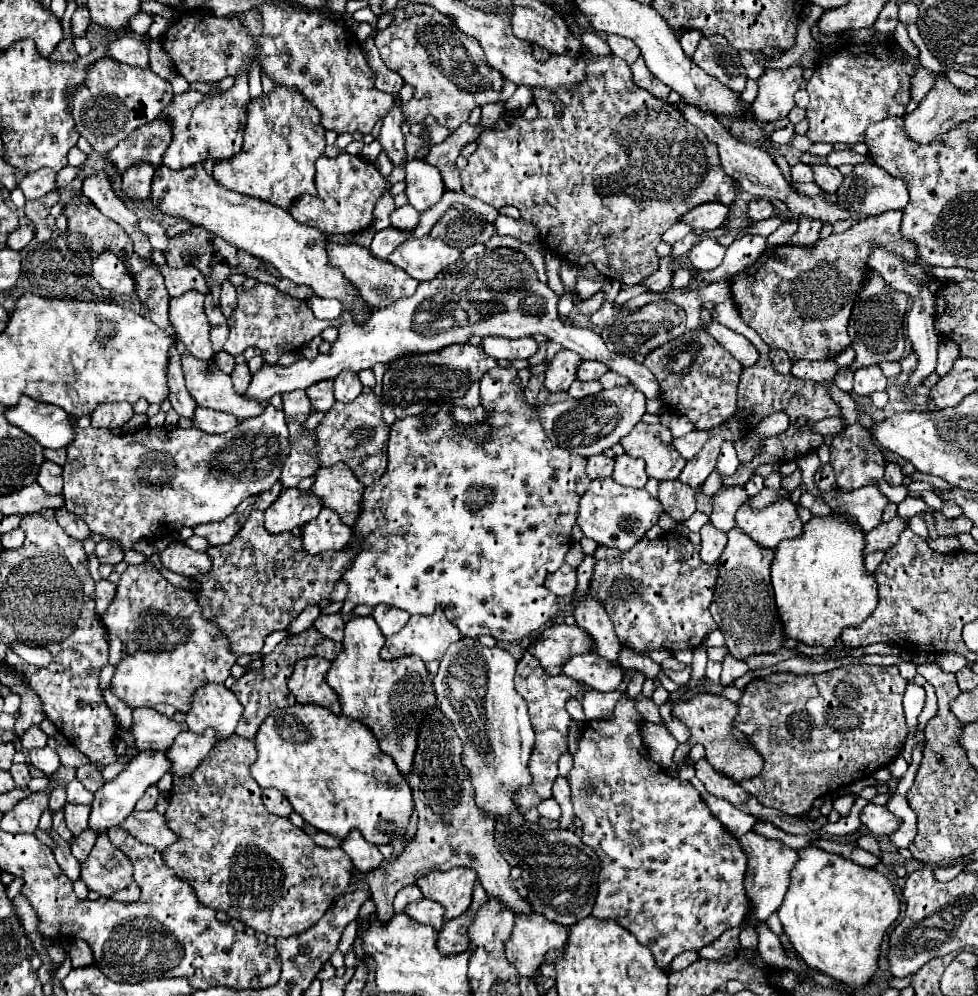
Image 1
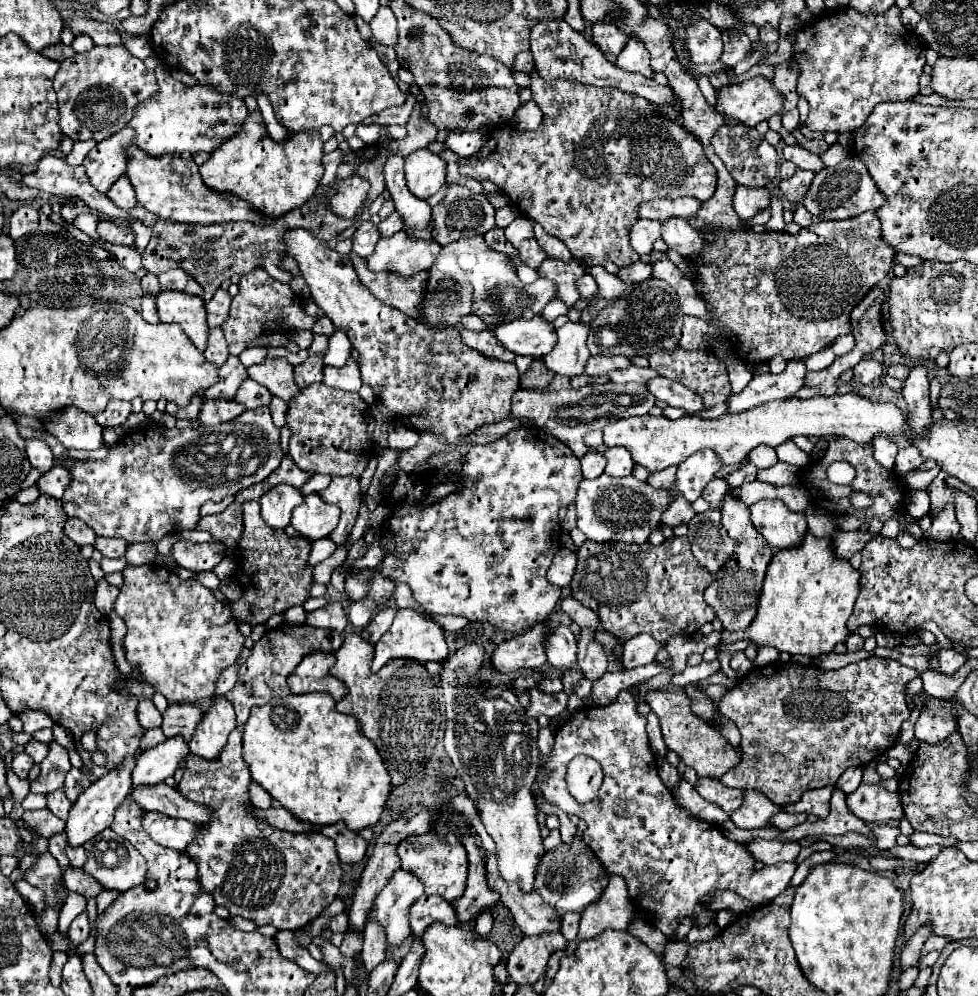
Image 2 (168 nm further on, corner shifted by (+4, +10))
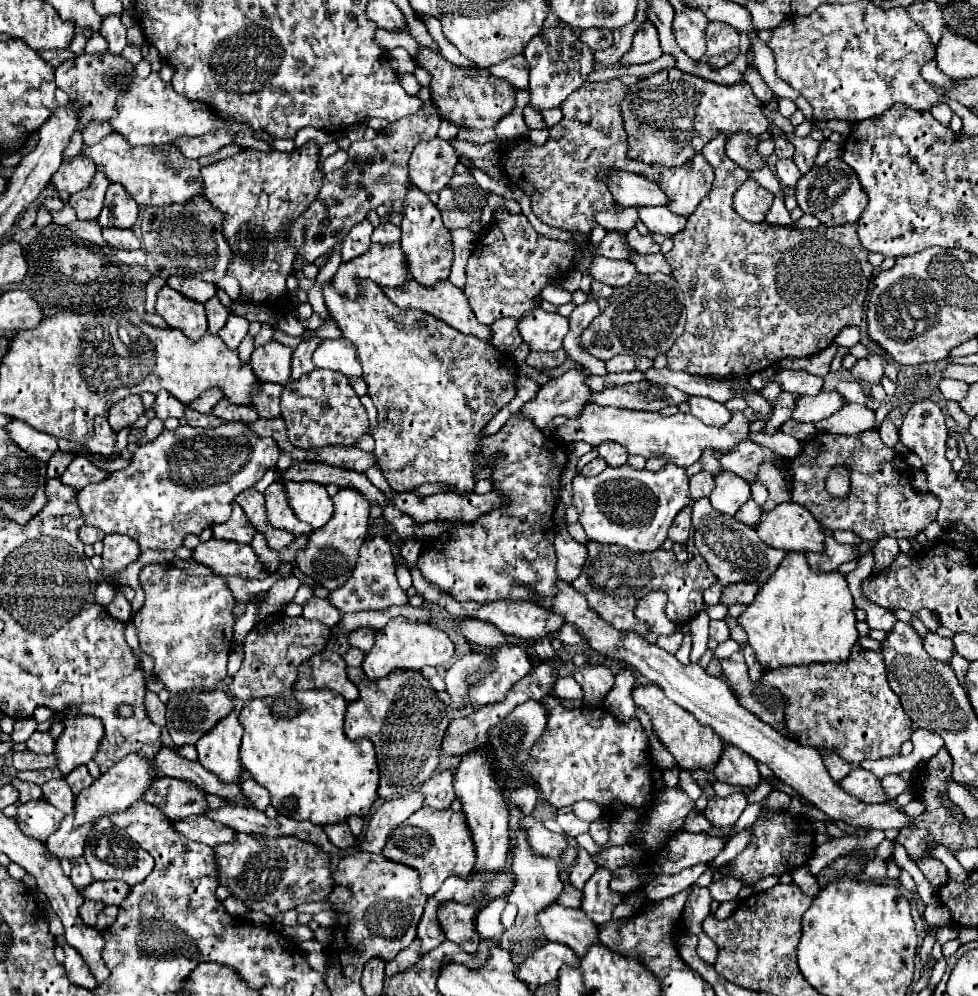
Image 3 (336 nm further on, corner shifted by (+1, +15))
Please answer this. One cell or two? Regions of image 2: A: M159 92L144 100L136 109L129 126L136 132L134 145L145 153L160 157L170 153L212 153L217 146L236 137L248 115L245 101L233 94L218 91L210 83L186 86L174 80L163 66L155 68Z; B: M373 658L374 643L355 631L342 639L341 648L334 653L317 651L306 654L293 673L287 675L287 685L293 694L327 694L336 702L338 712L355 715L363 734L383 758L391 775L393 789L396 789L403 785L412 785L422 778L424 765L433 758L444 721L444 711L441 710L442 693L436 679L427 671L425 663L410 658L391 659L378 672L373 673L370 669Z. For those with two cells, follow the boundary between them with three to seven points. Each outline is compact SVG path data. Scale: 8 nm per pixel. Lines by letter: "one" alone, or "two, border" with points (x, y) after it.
A: one
B: two, border (334, 653), (333, 663), (328, 671), (346, 689), (344, 696), (336, 703)

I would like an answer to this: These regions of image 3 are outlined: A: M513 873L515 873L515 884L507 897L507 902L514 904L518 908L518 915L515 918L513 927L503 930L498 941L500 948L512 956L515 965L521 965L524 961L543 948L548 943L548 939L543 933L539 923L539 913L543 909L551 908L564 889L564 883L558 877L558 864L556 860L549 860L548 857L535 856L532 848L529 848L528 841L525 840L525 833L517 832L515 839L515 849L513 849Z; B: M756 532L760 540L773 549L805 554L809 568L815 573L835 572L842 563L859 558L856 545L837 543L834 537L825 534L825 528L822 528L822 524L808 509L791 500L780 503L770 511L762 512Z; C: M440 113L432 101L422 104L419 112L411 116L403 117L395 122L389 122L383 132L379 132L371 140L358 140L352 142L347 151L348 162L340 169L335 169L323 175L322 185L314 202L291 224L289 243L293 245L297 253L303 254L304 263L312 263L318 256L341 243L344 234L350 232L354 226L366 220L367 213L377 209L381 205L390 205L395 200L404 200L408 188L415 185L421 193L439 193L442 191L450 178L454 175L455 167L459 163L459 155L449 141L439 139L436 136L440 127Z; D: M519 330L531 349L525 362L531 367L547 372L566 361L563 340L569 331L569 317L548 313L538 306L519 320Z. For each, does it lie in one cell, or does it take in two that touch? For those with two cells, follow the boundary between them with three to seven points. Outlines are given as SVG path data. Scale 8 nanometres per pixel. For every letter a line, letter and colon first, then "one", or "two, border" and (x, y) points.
A: one
B: two, border (826, 535), (824, 538), (824, 549), (821, 552), (806, 551), (804, 553)
C: two, border (436, 137), (420, 141), (411, 150), (408, 160), (408, 176), (413, 184)
D: two, border (562, 348), (553, 351), (531, 350)

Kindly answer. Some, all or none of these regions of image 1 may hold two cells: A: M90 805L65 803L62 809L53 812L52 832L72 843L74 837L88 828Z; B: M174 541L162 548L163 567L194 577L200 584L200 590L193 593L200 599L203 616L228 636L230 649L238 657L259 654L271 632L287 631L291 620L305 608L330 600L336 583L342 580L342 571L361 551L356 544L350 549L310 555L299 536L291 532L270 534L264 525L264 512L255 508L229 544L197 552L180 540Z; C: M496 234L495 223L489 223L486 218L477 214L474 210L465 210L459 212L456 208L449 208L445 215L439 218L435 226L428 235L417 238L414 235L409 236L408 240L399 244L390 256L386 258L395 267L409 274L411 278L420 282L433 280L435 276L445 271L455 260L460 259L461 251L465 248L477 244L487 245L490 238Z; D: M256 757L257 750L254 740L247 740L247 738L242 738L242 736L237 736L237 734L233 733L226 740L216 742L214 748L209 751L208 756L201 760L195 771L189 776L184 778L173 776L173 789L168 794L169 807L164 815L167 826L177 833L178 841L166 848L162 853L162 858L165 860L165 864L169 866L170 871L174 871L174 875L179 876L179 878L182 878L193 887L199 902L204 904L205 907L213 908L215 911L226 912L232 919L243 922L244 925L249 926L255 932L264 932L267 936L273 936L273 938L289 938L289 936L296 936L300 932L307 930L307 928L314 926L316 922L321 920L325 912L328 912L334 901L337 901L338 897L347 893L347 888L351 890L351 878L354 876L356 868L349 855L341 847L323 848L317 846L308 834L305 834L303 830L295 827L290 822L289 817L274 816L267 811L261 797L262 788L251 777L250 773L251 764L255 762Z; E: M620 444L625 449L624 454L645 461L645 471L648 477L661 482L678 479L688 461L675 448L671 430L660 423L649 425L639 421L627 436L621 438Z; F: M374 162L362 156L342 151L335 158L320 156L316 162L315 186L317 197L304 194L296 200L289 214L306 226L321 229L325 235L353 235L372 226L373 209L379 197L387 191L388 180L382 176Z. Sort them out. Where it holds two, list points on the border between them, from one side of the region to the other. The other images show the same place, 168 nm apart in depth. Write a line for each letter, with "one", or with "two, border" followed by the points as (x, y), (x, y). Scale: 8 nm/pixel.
A: two, border (62, 809), (64, 823), (74, 836)
B: two, border (206, 552), (212, 561), (212, 567), (204, 574), (193, 576)
C: two, border (427, 235), (439, 237), (449, 245), (462, 250)
D: one
E: one
F: one

